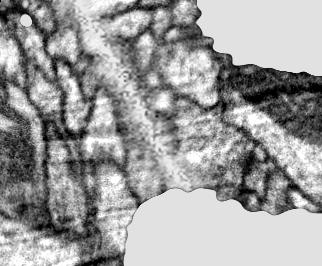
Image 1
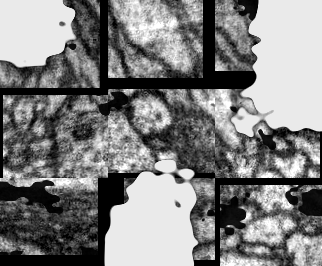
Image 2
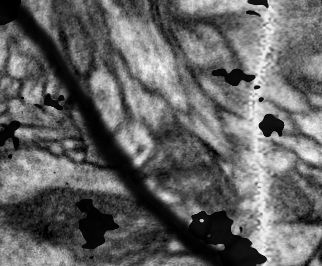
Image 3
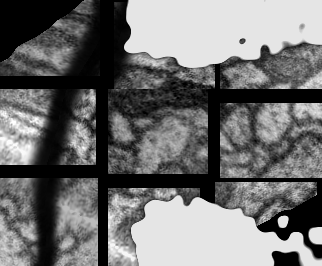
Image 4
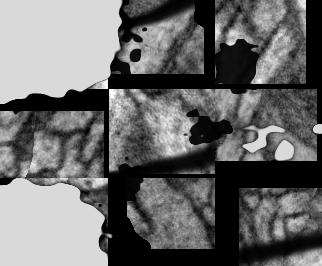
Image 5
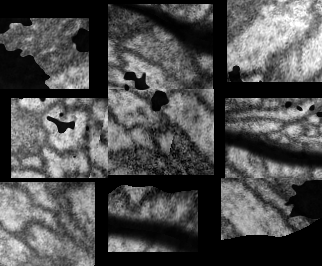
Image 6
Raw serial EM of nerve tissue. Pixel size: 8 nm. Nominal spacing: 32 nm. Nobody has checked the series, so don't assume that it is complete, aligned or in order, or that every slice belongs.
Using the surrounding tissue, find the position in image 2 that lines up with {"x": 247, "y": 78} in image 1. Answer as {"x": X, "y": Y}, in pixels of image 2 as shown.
{"x": 91, "y": 206}

